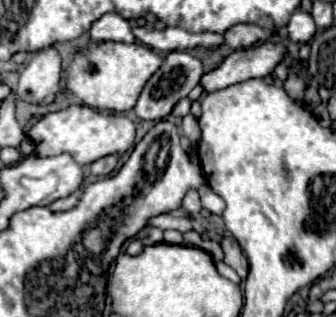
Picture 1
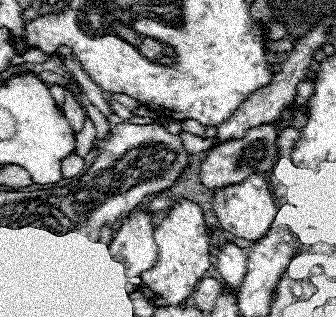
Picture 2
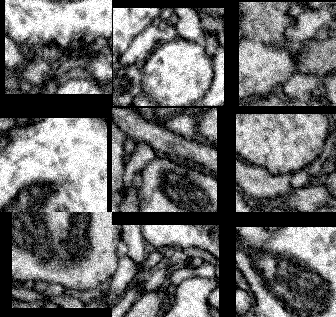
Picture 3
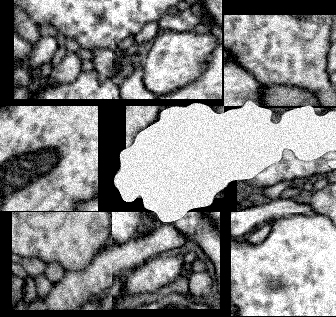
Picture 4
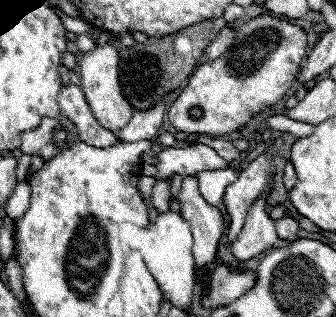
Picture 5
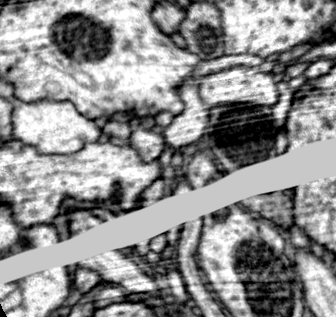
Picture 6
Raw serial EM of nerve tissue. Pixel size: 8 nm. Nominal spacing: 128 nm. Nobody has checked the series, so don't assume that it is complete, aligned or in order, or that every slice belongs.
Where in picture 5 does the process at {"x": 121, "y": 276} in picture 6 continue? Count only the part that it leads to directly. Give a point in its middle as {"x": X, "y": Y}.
{"x": 259, "y": 234}

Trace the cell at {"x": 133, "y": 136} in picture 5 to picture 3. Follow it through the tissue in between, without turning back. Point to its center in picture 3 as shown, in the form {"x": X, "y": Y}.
{"x": 252, "y": 69}

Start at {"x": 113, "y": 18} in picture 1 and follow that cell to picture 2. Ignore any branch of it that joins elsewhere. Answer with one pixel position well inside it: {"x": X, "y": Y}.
{"x": 266, "y": 263}

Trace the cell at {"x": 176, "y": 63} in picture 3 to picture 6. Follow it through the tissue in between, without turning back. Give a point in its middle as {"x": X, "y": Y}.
{"x": 236, "y": 84}

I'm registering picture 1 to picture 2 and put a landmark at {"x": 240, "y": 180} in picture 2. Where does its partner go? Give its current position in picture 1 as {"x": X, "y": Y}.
{"x": 158, "y": 80}

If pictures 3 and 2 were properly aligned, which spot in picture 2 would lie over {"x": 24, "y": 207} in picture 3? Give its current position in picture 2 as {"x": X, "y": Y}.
{"x": 175, "y": 25}

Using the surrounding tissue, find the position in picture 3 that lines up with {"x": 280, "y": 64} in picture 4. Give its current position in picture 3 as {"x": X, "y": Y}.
{"x": 267, "y": 32}

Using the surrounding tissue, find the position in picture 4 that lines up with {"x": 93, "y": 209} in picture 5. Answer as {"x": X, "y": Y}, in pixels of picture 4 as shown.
{"x": 59, "y": 153}

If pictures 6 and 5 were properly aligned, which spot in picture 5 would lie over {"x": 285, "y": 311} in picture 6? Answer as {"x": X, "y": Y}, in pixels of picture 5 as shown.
{"x": 284, "y": 20}

